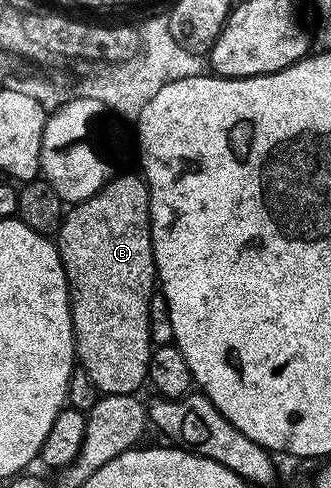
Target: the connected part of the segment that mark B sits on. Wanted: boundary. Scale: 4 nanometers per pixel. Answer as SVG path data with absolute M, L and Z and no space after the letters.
M137 171L116 174L96 194L89 196L87 200L77 201L74 208L62 217L62 225L56 234L56 247L66 275L66 285L70 288L70 317L74 327L74 354L77 363L92 378L92 382L98 387L99 393L108 396L133 396L139 390L141 384L147 383L146 371L150 365L150 353L152 345L150 342L150 327L148 326L148 310L150 300L156 294L156 273L154 270L154 247L152 246L152 234L150 233L150 191L145 179Z

